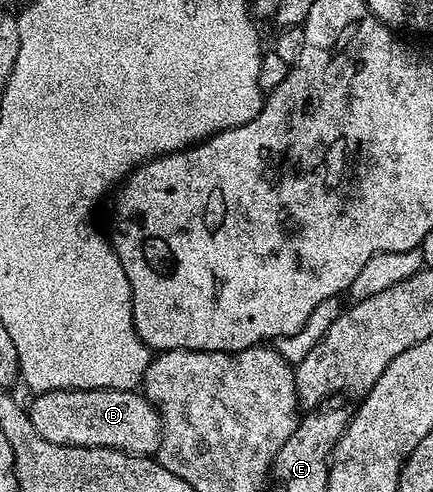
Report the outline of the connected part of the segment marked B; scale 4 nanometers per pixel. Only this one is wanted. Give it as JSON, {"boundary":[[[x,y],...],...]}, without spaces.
{"boundary":[[[48,391],[34,398],[29,420],[43,441],[68,447],[106,447],[152,456],[161,440],[161,415],[144,394],[132,391]]]}

